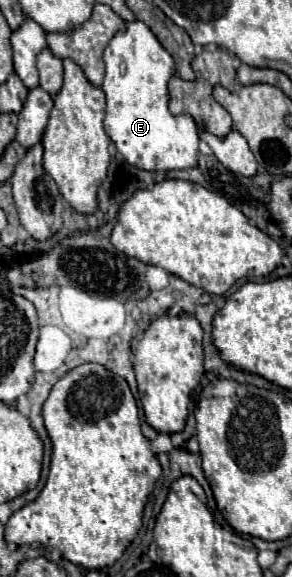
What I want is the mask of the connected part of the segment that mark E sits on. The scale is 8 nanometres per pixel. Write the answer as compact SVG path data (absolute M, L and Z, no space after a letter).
M141 20L127 22L127 28L117 32L111 42L105 48L105 80L103 80L103 92L107 96L107 110L105 110L105 132L117 146L117 150L125 156L125 160L137 168L145 170L179 170L189 168L197 160L197 124L189 114L171 114L169 112L169 94L167 94L167 82L175 74L175 62L171 54L161 46L161 42L155 38L155 34L149 30L149 26Z

